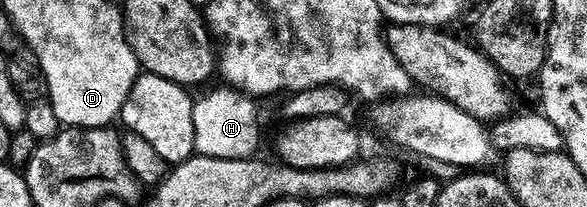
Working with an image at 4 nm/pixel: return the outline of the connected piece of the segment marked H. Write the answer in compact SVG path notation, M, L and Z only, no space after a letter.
M229 85L217 87L193 102L195 149L198 156L235 159L254 156L259 143L259 113L252 96Z

